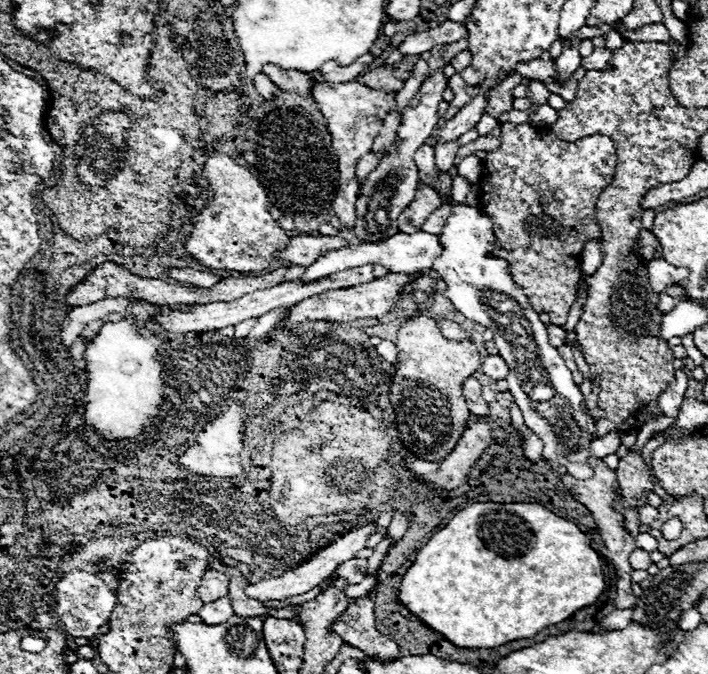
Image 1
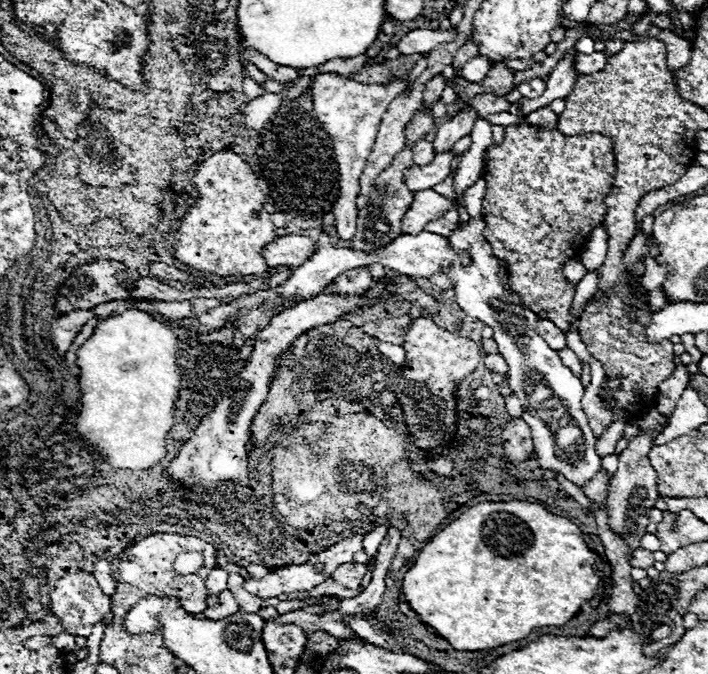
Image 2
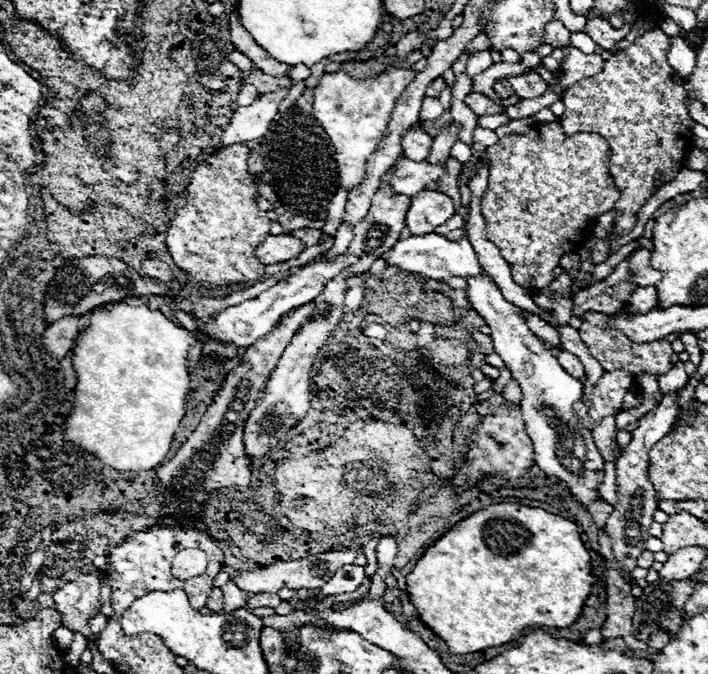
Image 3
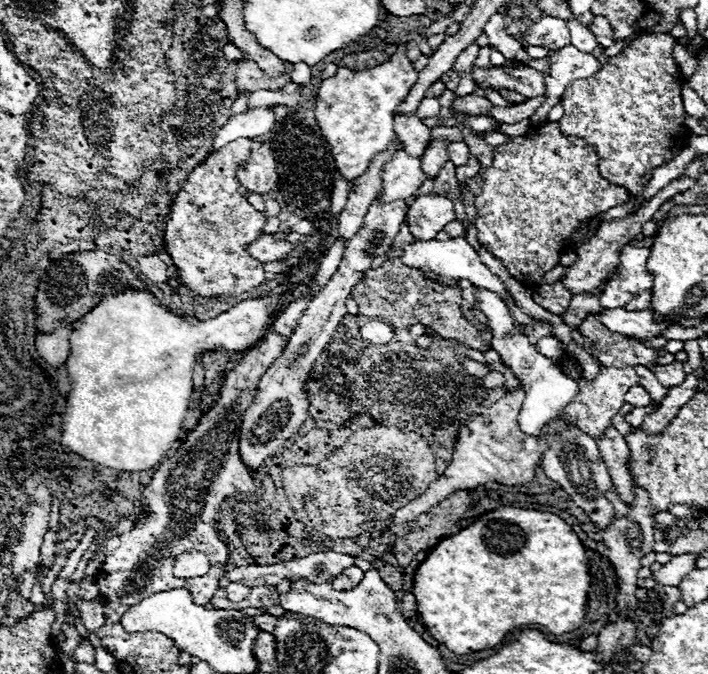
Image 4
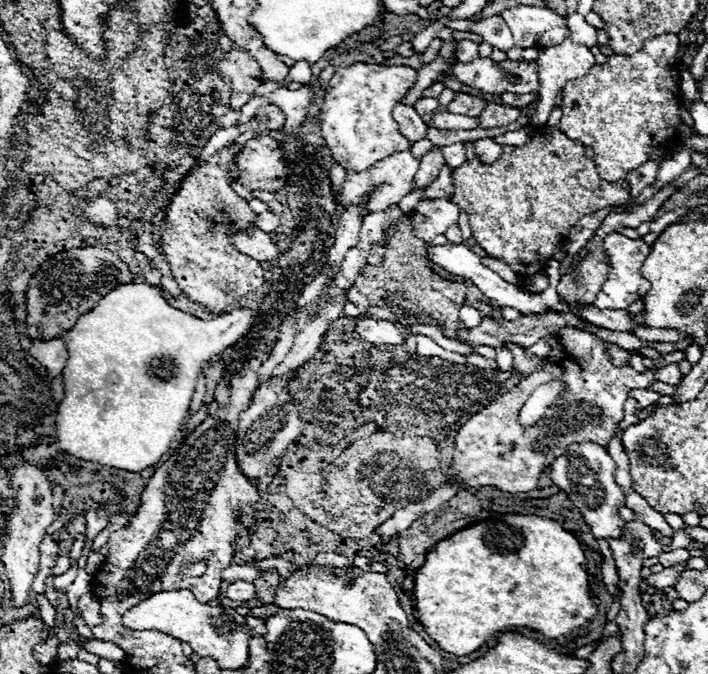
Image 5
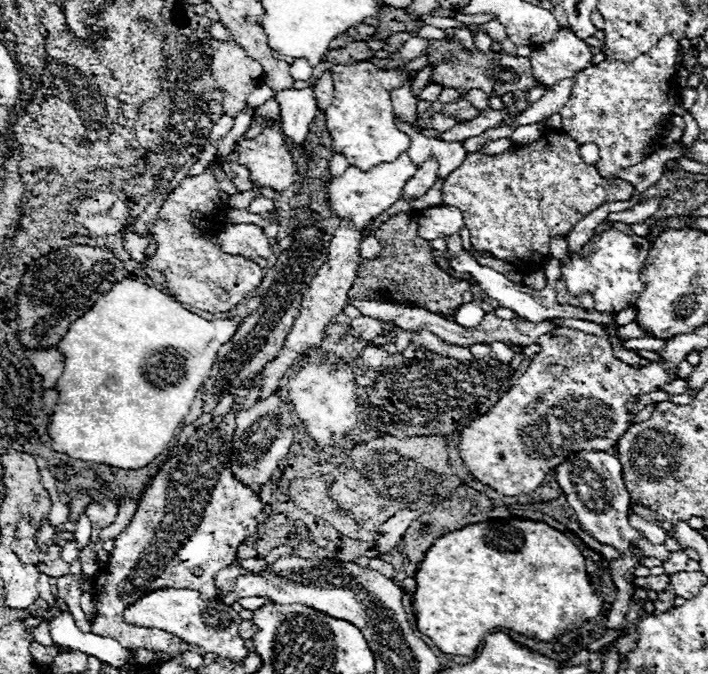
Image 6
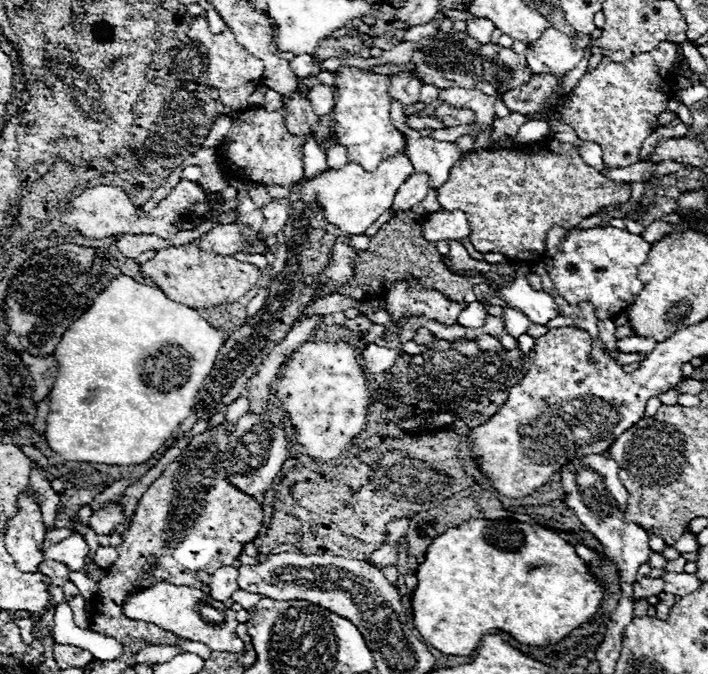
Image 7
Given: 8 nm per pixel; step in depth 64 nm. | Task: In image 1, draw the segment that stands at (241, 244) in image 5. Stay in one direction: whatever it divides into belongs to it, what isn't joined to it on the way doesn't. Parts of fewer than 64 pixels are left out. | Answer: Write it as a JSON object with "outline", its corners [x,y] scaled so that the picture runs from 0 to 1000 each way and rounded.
{"outline":[[[415,350],[410,353],[404,371],[393,374],[390,386],[404,386],[418,395],[438,395],[438,389],[446,389],[455,377],[466,371],[477,371],[494,365],[492,356],[483,350]]]}

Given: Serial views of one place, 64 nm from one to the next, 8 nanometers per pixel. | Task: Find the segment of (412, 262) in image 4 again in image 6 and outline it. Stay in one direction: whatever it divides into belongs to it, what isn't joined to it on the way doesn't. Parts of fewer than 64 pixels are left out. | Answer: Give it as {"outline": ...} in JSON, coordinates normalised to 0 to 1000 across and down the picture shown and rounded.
{"outline":[[[650,371],[644,380],[636,380],[636,377],[630,374],[627,383],[633,386],[636,398],[641,398],[644,404],[664,407],[664,409],[669,412],[669,418],[672,418],[672,421],[675,421],[675,424],[678,424],[692,442],[698,442],[698,445],[703,448],[703,454],[720,457],[720,460],[726,460],[732,469],[737,469],[737,472],[743,472],[743,475],[749,475],[749,478],[766,478],[766,475],[774,475],[774,472],[816,472],[816,475],[831,475],[831,478],[839,478],[839,481],[850,481],[850,484],[867,484],[867,487],[873,487],[873,481],[870,481],[870,466],[867,466],[867,463],[864,463],[864,466],[862,466],[862,463],[859,463],[859,466],[850,466],[850,463],[839,460],[839,457],[825,460],[825,457],[816,457],[816,454],[805,454],[805,451],[794,454],[794,451],[785,448],[785,430],[782,430],[782,421],[785,421],[788,412],[791,412],[791,389],[788,389],[785,383],[777,383],[767,396],[767,404],[773,412],[773,423],[768,430],[751,430],[751,427],[740,424],[737,418],[726,421],[726,418],[718,415],[715,409],[698,404],[695,398],[678,395],[678,392],[672,389],[672,383],[669,383],[661,371]]]}

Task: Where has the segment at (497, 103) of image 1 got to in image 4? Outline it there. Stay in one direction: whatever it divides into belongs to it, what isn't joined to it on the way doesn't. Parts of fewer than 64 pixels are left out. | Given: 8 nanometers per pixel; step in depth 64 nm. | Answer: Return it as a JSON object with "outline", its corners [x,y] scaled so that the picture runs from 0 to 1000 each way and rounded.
{"outline":[[[661,139],[655,145],[644,145],[641,154],[638,154],[641,163],[653,163],[664,172],[684,172],[684,169],[692,169],[692,163],[698,160],[698,154],[681,142],[672,142],[672,139]]]}

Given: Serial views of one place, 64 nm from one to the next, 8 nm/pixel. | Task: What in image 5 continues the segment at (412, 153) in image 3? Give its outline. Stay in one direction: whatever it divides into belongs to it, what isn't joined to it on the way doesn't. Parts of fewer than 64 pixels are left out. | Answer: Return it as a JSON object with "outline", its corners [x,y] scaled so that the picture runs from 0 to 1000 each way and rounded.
{"outline":[[[568,151],[565,157],[556,157],[556,178],[562,184],[562,193],[573,202],[579,214],[596,208],[605,196],[605,187],[596,181],[593,169],[582,157],[571,157]]]}

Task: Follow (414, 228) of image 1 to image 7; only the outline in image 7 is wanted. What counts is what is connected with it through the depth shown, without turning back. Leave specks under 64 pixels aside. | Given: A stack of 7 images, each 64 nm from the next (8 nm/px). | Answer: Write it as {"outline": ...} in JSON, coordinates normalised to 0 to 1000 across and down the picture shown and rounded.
{"outline":[[[619,312],[596,323],[596,350],[607,359],[616,356],[653,356],[664,350],[664,335],[655,315],[647,312]]]}

